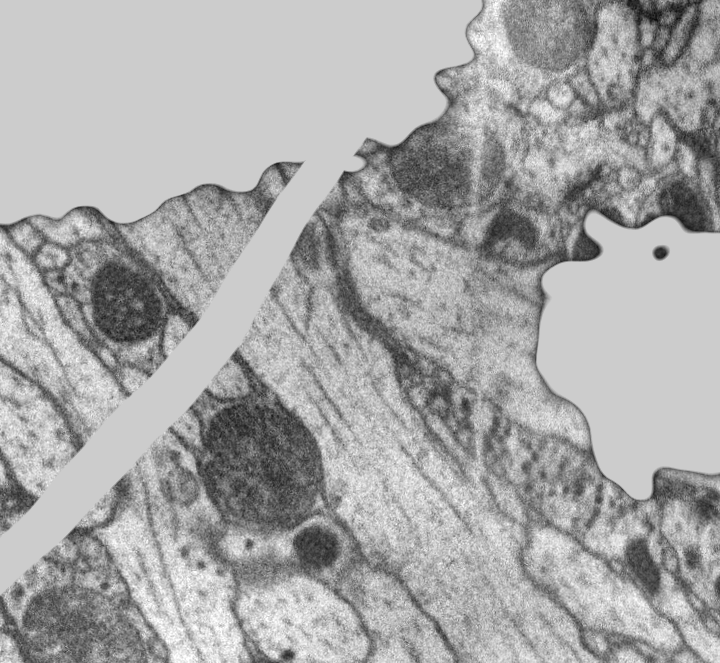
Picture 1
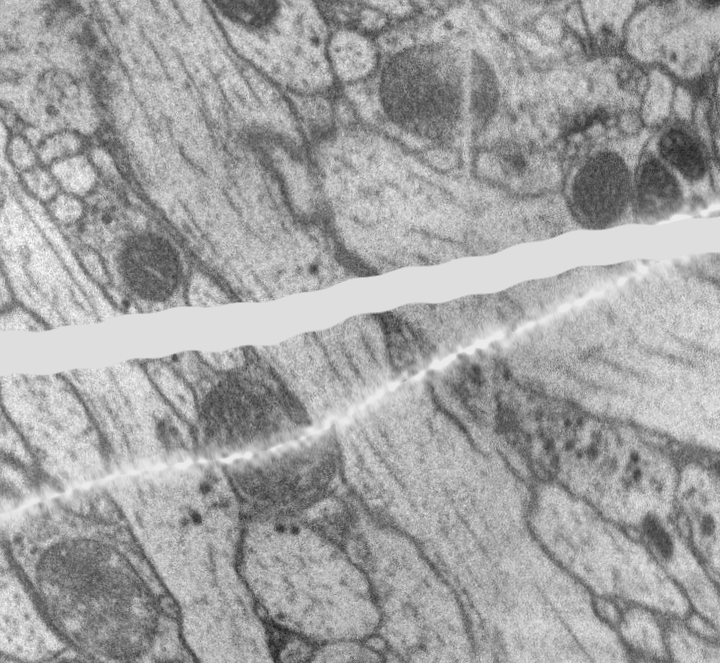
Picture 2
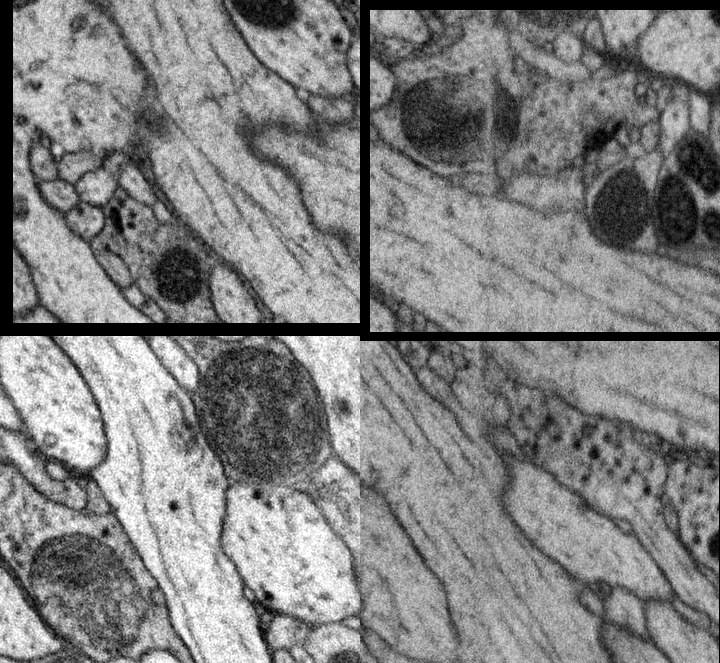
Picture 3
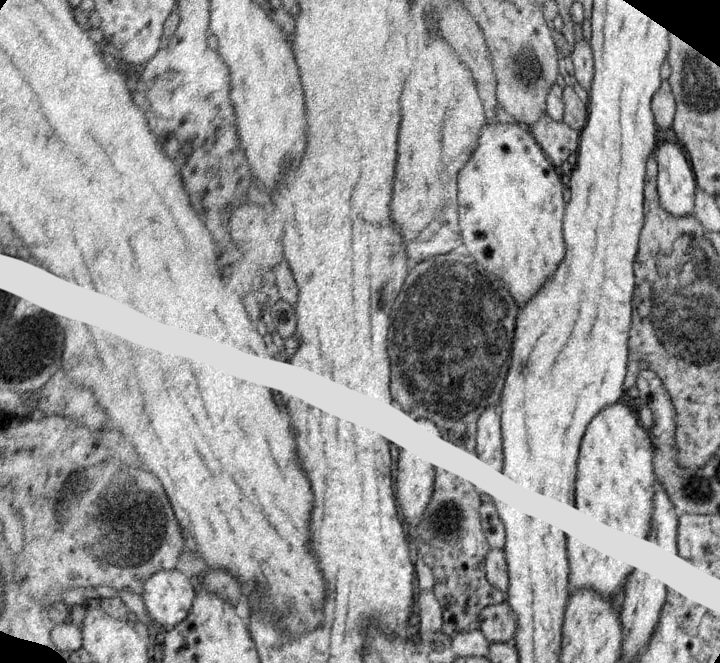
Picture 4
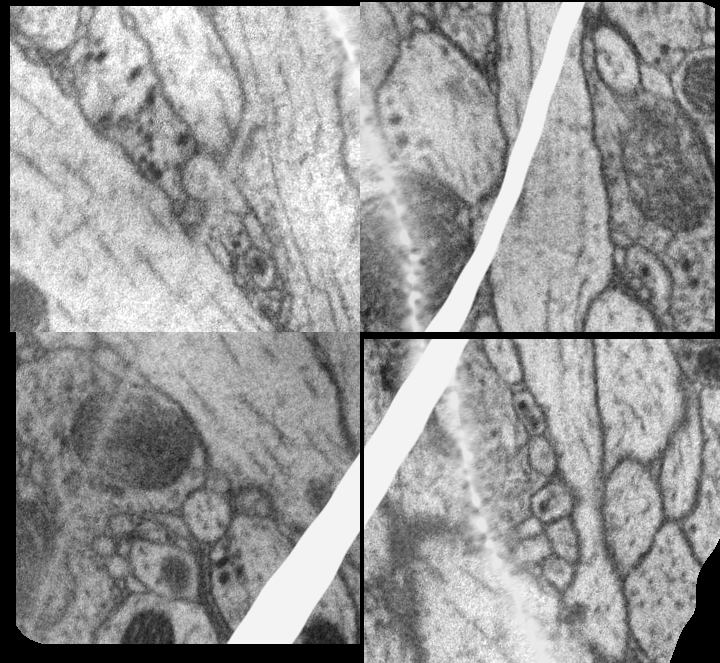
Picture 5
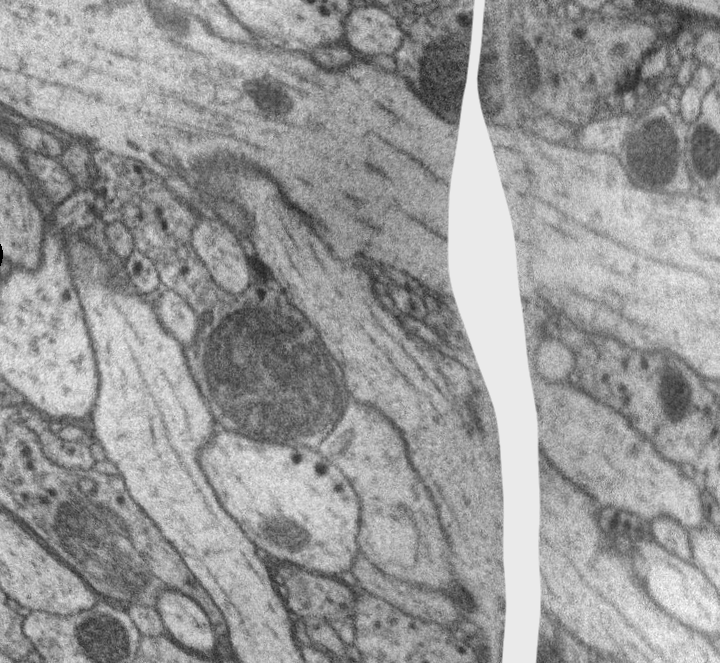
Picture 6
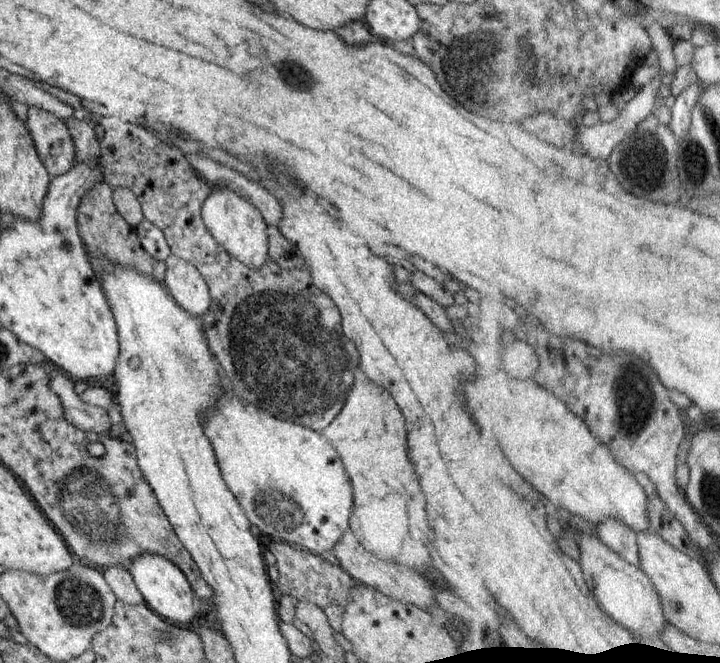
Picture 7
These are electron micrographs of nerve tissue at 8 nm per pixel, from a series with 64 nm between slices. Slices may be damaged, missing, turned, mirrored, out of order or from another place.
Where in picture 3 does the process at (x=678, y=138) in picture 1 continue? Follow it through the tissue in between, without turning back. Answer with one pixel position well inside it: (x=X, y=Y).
(x=677, y=123)

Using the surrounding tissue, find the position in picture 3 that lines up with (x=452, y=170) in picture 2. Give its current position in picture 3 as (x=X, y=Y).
(x=472, y=194)

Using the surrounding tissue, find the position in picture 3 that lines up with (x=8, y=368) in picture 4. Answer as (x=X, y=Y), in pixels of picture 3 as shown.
(x=627, y=180)

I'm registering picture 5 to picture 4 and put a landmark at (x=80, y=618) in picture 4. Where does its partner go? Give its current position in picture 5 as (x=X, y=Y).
(x=127, y=547)

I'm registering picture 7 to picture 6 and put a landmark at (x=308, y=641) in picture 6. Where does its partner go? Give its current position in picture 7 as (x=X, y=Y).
(x=291, y=622)

